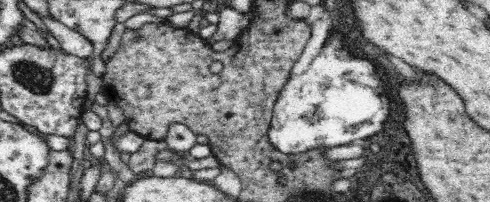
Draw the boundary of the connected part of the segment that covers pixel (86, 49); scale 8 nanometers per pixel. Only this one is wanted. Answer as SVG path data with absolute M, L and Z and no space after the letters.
M41 17L41 19L46 24L48 32L60 42L62 48L68 54L76 55L83 59L92 56L94 43L80 34L80 31L68 28L56 19L52 19L52 17Z

